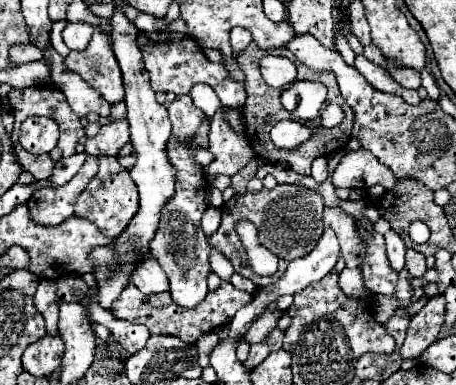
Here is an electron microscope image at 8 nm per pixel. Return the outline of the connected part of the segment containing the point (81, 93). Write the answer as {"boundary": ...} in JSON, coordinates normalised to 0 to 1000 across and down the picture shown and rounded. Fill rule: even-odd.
{"boundary":[[[105,127],[96,153],[114,174],[114,210],[140,236],[158,288],[171,304],[189,304],[193,294],[211,294],[219,304],[237,304],[241,299],[241,273],[215,247],[215,236],[197,231],[189,221],[189,210],[175,205],[175,195],[145,184],[136,143],[127,143],[118,127]]]}

